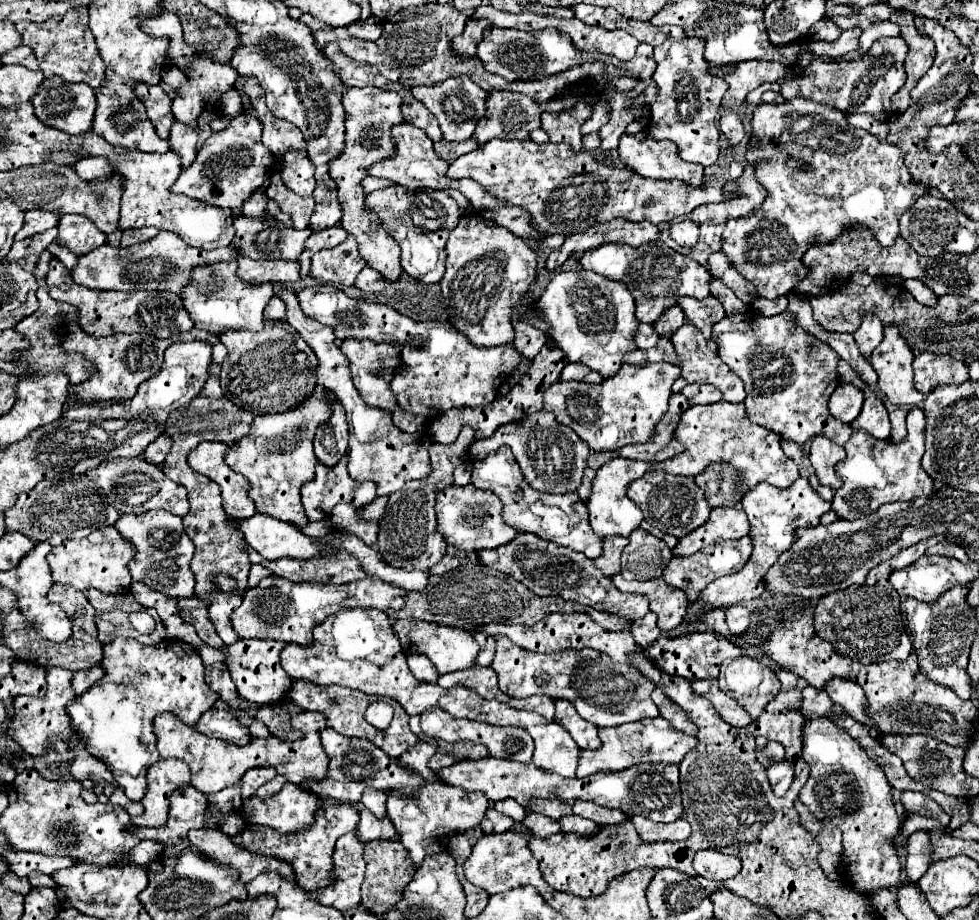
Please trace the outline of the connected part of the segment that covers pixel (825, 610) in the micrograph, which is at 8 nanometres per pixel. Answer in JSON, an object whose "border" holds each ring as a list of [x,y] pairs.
{"border":[[[944,537],[924,539],[916,545],[900,551],[890,561],[884,561],[878,567],[874,567],[862,585],[850,585],[848,589],[834,591],[834,593],[820,597],[816,611],[814,611],[816,633],[822,639],[828,639],[836,647],[838,653],[858,659],[864,665],[876,663],[876,661],[888,661],[888,659],[898,659],[898,661],[908,659],[908,655],[912,653],[908,623],[906,623],[906,615],[902,613],[902,607],[900,607],[900,603],[902,603],[900,595],[888,583],[888,575],[892,569],[908,567],[918,557],[922,557],[928,547],[936,545],[942,539]]]}

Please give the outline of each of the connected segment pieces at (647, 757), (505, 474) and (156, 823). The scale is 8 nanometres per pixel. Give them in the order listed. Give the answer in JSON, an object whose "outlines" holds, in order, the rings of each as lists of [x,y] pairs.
{"outlines":[[[[640,719],[634,723],[624,723],[620,727],[606,727],[600,729],[600,749],[584,749],[580,755],[576,777],[588,777],[598,771],[624,771],[638,763],[664,763],[664,765],[678,765],[684,755],[696,747],[698,739],[688,737],[682,731],[676,731],[666,719]]],[[[500,447],[496,453],[488,455],[484,461],[474,463],[472,467],[472,485],[482,491],[492,491],[494,495],[500,495],[502,501],[502,519],[516,531],[530,531],[546,541],[554,541],[562,547],[568,547],[572,551],[580,551],[590,559],[596,559],[602,553],[602,539],[592,531],[588,523],[588,509],[580,501],[578,493],[566,493],[566,495],[548,495],[534,491],[522,477],[520,467],[508,451],[508,447]]],[[[160,759],[148,767],[148,791],[142,799],[144,813],[132,819],[138,827],[164,827],[172,791],[190,785],[190,767],[180,759]]]]}

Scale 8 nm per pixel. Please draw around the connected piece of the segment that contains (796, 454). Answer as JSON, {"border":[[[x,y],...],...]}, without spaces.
{"border":[[[782,443],[782,451],[798,465],[800,469],[800,477],[810,477],[814,471],[812,471],[812,465],[808,461],[808,455],[804,451],[802,445],[796,445],[796,443]]]}

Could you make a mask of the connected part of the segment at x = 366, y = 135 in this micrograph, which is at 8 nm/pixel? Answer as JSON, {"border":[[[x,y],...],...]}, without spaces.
{"border":[[[348,87],[342,95],[342,105],[346,111],[346,121],[344,121],[346,145],[344,145],[344,151],[332,163],[328,163],[330,177],[338,185],[338,201],[342,207],[340,225],[356,237],[356,241],[360,245],[360,255],[364,255],[368,267],[380,271],[382,277],[390,279],[390,281],[398,279],[402,273],[400,259],[398,259],[400,247],[384,231],[384,227],[380,227],[380,221],[376,219],[376,215],[372,215],[370,211],[364,211],[366,195],[362,191],[360,181],[366,177],[364,169],[368,165],[392,155],[394,143],[390,137],[390,127],[404,121],[402,113],[400,113],[400,103],[402,103],[402,99],[396,91],[382,91],[378,87],[364,87],[364,89]]]}

